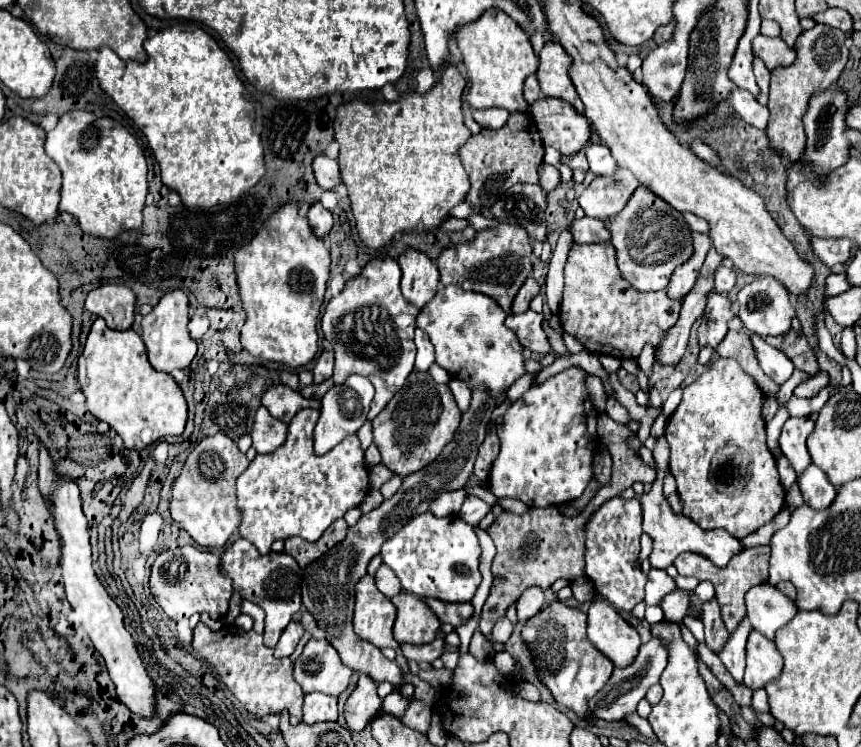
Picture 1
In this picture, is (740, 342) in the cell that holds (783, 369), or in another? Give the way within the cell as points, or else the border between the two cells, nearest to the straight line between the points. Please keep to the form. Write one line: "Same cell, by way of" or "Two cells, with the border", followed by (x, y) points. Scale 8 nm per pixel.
Two cells, with the border (749, 333), (761, 369), (763, 369), (766, 376), (770, 377), (770, 380), (774, 381), (774, 384), (777, 384), (779, 386)

